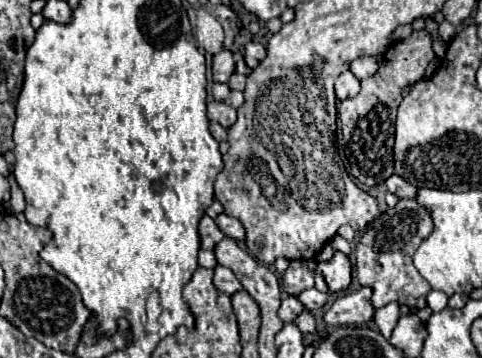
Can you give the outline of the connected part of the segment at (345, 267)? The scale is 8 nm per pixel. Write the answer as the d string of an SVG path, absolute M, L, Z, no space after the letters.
M335 252L329 262L319 264L323 278L329 286L329 292L343 292L351 284L351 262L343 252Z

